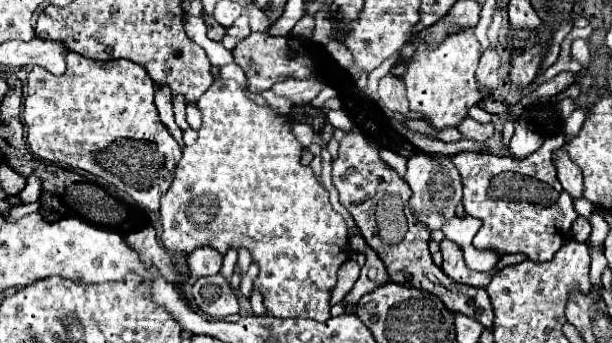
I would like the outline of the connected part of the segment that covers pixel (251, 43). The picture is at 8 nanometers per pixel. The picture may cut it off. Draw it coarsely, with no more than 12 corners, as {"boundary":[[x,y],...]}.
{"boundary":[[250,33],[232,49],[248,89],[314,77],[308,55],[290,59],[288,39]]}

